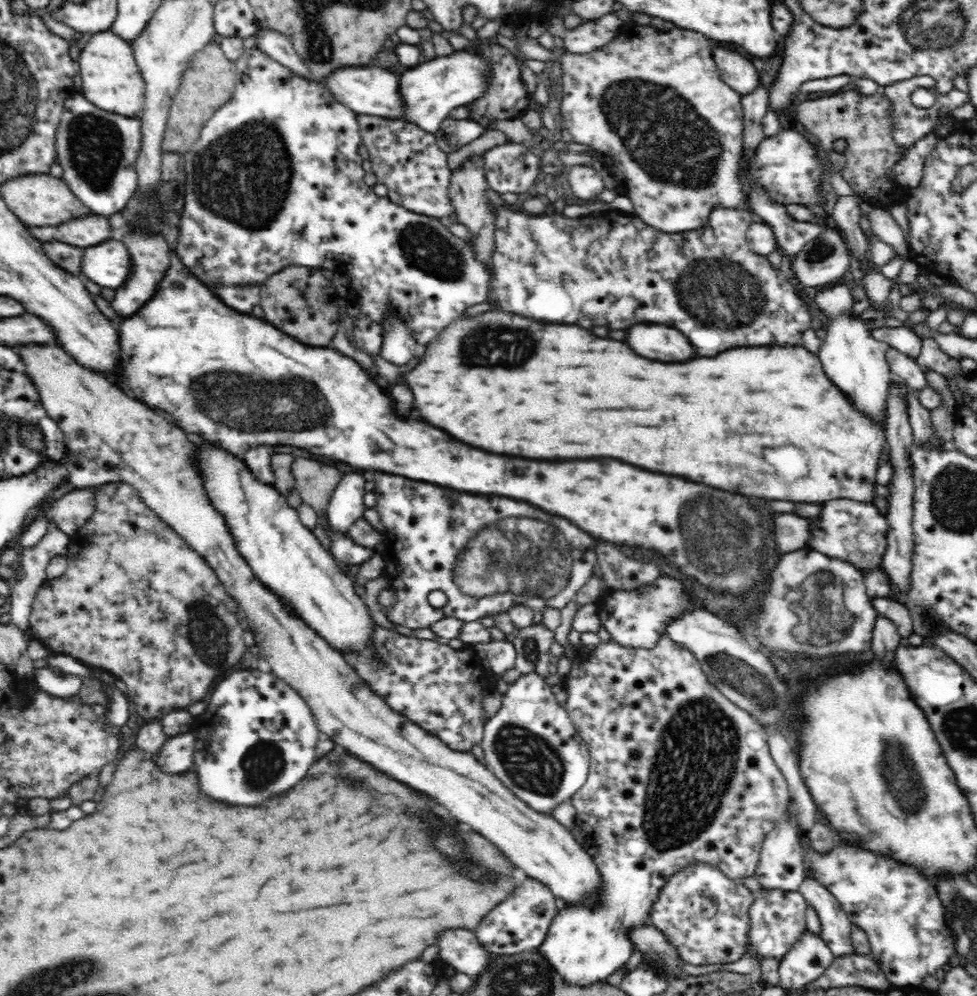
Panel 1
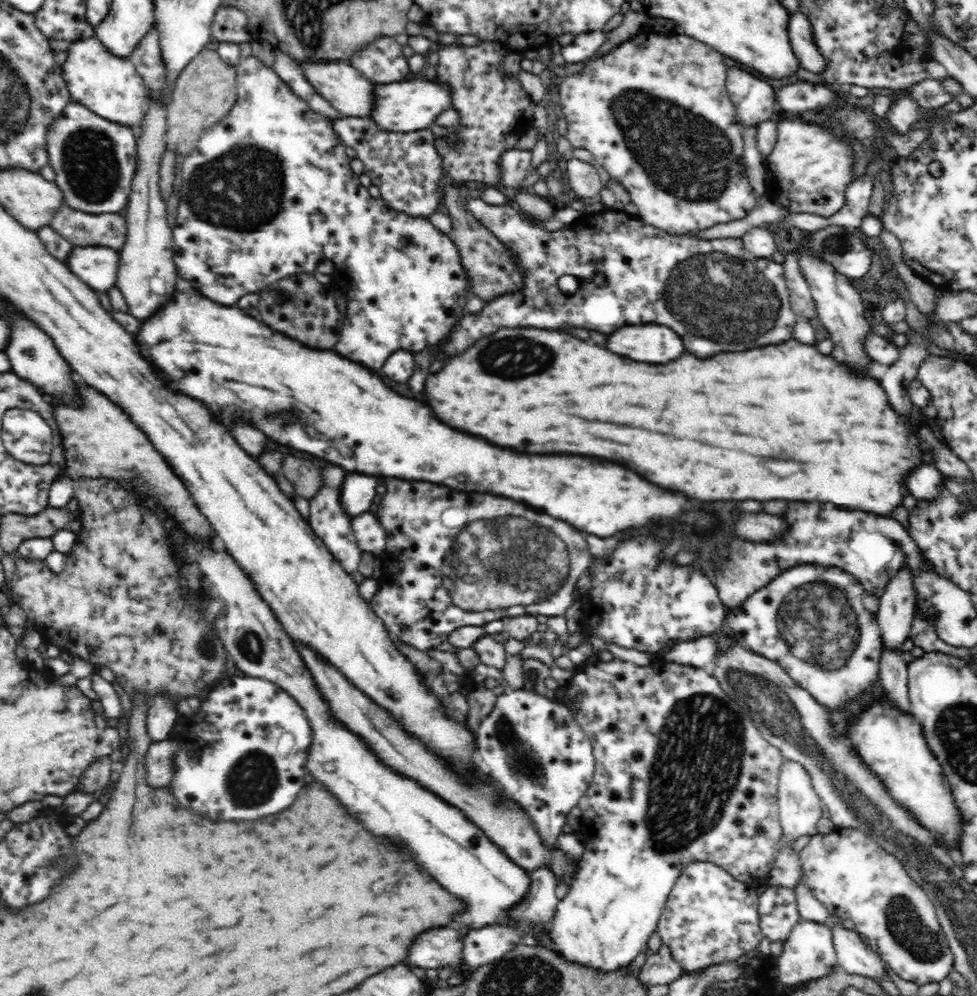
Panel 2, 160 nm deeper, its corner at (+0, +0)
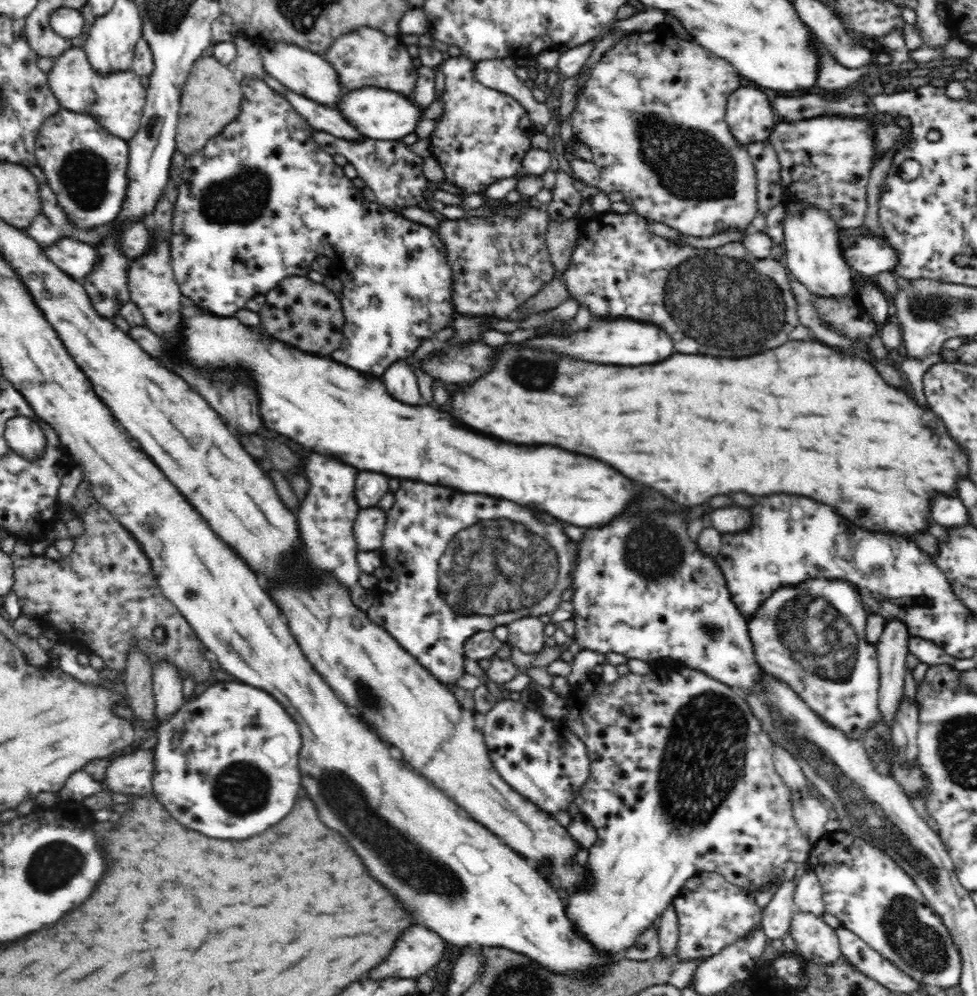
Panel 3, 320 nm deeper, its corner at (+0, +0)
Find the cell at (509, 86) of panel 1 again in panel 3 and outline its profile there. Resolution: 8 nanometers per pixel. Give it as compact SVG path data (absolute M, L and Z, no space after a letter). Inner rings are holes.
M462 54L458 58L450 56L444 59L440 65L442 65L442 72L446 76L446 88L441 96L444 109L441 118L435 124L434 131L426 142L426 149L427 153L434 156L436 162L441 164L444 180L460 188L463 194L483 194L490 184L494 184L502 178L526 174L523 170L522 158L527 150L532 149L530 138L535 131L535 126L525 107L510 95L482 83L476 77L476 63Z

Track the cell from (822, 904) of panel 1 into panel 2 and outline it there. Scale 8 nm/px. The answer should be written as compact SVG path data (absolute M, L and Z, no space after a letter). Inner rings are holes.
M830 917L826 923L832 931L839 970L872 980L889 980L887 964L880 955L868 946L858 931L846 929L840 922L840 918Z

